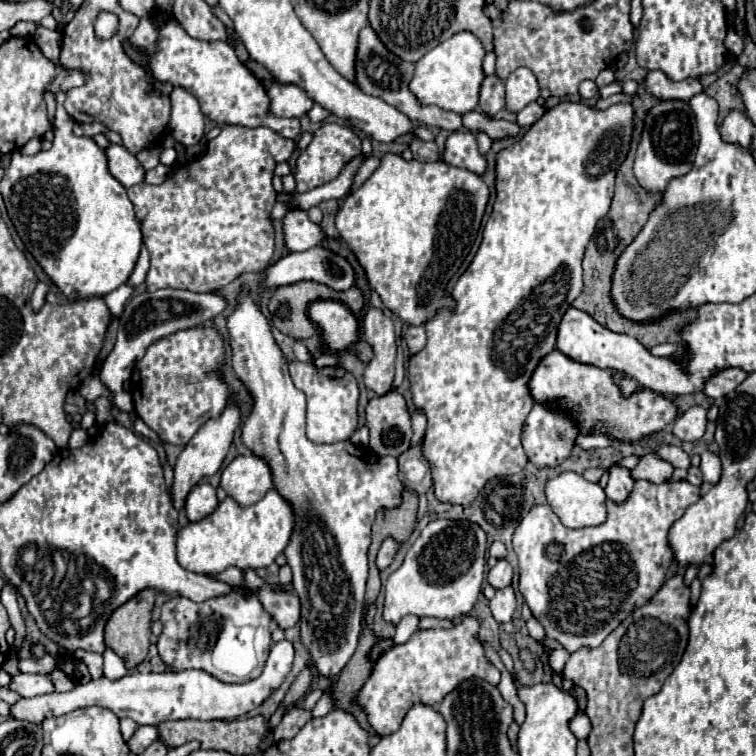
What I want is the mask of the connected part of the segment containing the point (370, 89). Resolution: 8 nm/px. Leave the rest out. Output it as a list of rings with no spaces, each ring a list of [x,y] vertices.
[[[365,26],[361,30],[359,36],[359,48],[357,48],[357,86],[369,94],[369,96],[377,96],[381,100],[385,100],[387,104],[395,106],[399,112],[403,112],[405,116],[409,116],[411,120],[423,122],[427,126],[437,126],[437,128],[445,128],[449,132],[455,132],[459,128],[463,128],[461,122],[461,114],[457,112],[445,112],[437,106],[421,106],[417,102],[417,98],[409,92],[409,80],[413,76],[413,68],[415,64],[397,60],[391,52],[385,52],[385,46],[381,44],[381,40],[377,40],[377,34],[373,32],[373,28]]]

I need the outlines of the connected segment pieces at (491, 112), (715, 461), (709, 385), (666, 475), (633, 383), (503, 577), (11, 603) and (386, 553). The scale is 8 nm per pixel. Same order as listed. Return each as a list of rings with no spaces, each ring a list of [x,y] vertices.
[[[485,76],[479,92],[479,106],[487,116],[495,116],[505,106],[505,84],[497,76]]]
[[[703,452],[699,470],[701,470],[705,482],[717,484],[717,480],[721,478],[721,460],[719,460],[719,456],[713,454],[713,452]]]
[[[723,368],[721,372],[715,372],[703,386],[705,396],[709,398],[721,398],[735,390],[743,380],[747,378],[747,372],[743,368]]]
[[[655,454],[641,456],[639,464],[631,470],[631,476],[635,480],[649,480],[653,484],[661,484],[669,480],[671,474],[673,474],[673,466],[665,460],[659,460]]]
[[[613,372],[611,374],[611,378],[613,378],[613,382],[617,384],[617,388],[619,388],[619,392],[621,392],[621,396],[631,396],[631,394],[635,394],[635,392],[641,392],[641,390],[645,390],[645,386],[643,384],[639,384],[633,376],[629,376],[629,374],[625,374],[625,372]]]
[[[499,560],[487,574],[487,582],[493,588],[507,588],[511,586],[511,578],[513,578],[513,570],[509,566],[507,560]]]
[[[7,582],[1,590],[1,602],[9,614],[9,620],[11,620],[11,626],[15,628],[15,646],[13,650],[19,652],[23,648],[23,642],[27,638],[27,632],[25,632],[25,622],[21,618],[21,612],[19,612],[19,606],[17,606],[17,592],[15,588]]]
[[[385,540],[379,548],[379,554],[377,554],[377,568],[379,570],[385,570],[387,566],[391,566],[393,558],[395,558],[395,552],[397,552],[397,544],[393,544],[391,540]]]

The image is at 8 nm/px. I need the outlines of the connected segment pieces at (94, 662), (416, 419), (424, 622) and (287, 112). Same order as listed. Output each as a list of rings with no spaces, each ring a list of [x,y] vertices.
[[[76,650],[73,652],[73,657],[87,666],[93,680],[99,679],[103,676],[102,655],[94,652],[87,652],[85,650]]]
[[[415,412],[413,416],[411,416],[411,422],[413,422],[413,438],[411,438],[411,446],[417,446],[417,444],[421,444],[421,438],[423,438],[423,434],[425,434],[425,416],[421,416],[419,412]]]
[[[421,618],[419,628],[451,628],[453,622],[451,620],[439,620],[439,618]]]
[[[273,84],[269,88],[269,112],[273,116],[283,118],[301,118],[313,106],[313,100],[301,92],[301,88],[293,88],[293,84]]]

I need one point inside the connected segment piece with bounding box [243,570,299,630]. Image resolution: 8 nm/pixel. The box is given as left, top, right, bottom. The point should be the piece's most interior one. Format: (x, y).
(284, 607)

